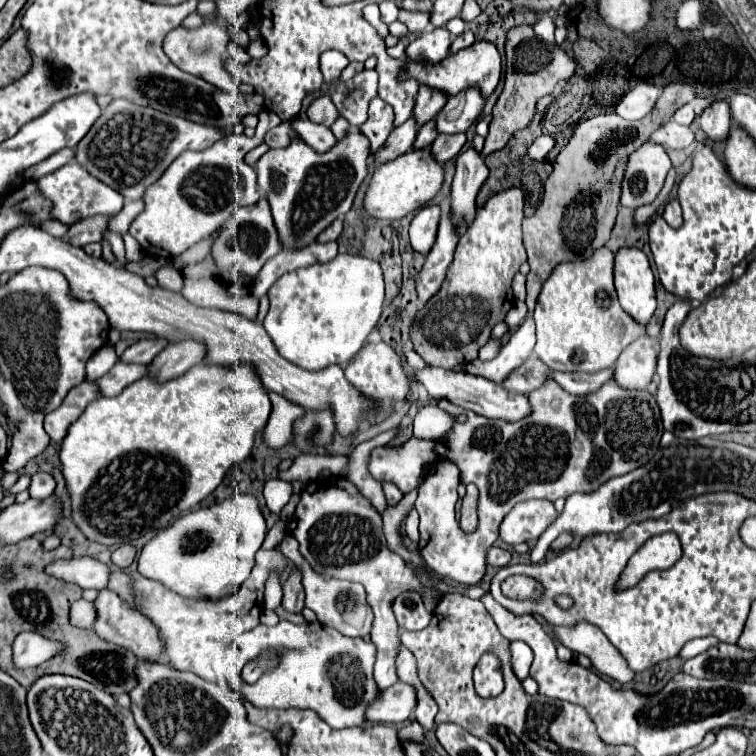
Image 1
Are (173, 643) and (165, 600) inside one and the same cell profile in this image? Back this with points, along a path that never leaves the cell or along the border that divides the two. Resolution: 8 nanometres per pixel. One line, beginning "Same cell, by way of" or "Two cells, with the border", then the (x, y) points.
Same cell, by way of (170, 622)

